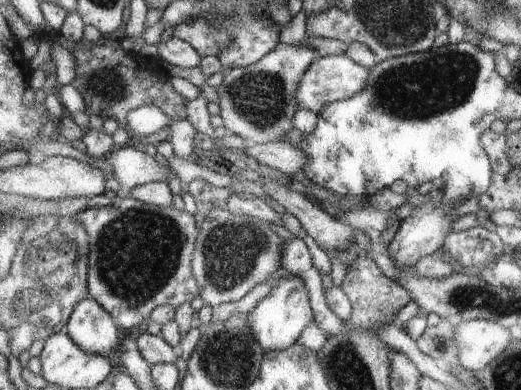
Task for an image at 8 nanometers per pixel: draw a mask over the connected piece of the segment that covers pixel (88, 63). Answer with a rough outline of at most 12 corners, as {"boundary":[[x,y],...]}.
{"boundary":[[121,36],[75,45],[72,85],[88,114],[130,131],[128,114],[156,106],[175,121],[189,101],[154,60]]}

